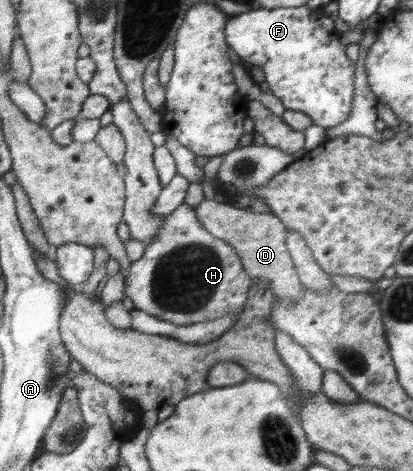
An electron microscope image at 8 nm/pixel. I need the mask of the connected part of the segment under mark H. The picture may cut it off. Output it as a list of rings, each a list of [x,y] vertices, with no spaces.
[[[187,199],[167,215],[163,226],[159,228],[159,234],[146,244],[144,255],[131,263],[123,292],[124,298],[129,298],[135,309],[139,308],[149,315],[170,320],[176,325],[187,326],[219,319],[227,313],[237,315],[237,311],[244,309],[247,302],[251,279],[249,273],[243,269],[235,248],[203,228],[197,220],[194,207]]]

